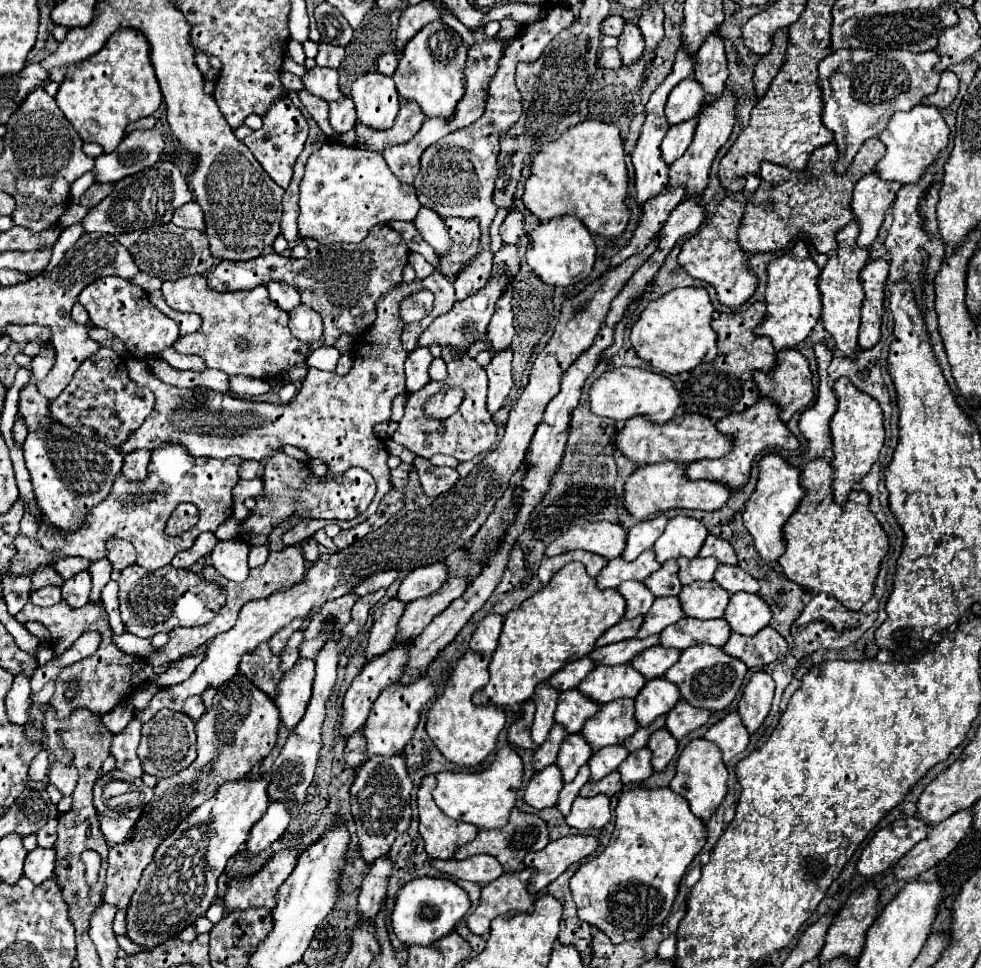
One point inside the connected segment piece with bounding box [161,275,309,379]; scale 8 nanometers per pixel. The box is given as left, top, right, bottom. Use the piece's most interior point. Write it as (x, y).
(244, 332)

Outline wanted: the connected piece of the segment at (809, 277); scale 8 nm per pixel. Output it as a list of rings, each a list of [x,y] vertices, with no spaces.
[[[797,241],[793,249],[785,251],[783,255],[767,263],[767,275],[769,275],[765,289],[767,315],[763,317],[761,325],[757,325],[755,335],[769,337],[775,351],[783,351],[787,347],[795,347],[797,343],[801,343],[821,317],[821,309],[823,309],[821,293],[817,291],[819,267],[811,259],[807,245],[803,241]]]

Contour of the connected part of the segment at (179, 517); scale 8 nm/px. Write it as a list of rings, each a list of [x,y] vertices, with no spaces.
[[[181,503],[173,515],[171,515],[171,521],[167,521],[167,527],[165,527],[165,532],[168,535],[176,536],[189,531],[195,523],[199,521],[199,509],[191,503]]]

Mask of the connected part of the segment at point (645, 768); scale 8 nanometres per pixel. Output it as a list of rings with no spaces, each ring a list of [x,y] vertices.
[[[647,747],[629,753],[629,757],[619,765],[619,773],[621,773],[621,781],[627,783],[637,783],[637,781],[645,781],[651,773],[653,773],[653,765],[651,765],[651,751]]]

